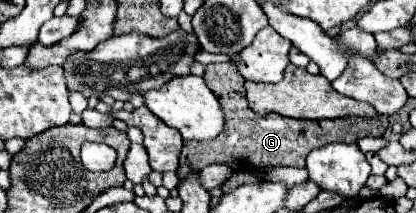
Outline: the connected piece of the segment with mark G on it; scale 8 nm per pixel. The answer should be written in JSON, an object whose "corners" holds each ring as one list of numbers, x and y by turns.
{"corners":[[233,62,225,64,209,64,205,68,205,82,211,88,211,92,221,102,221,108,225,112,225,128,223,132,209,142,193,142,187,140,181,150,181,162,179,162,179,178,187,174,191,168,201,170,209,164,231,164,235,170,247,170,255,172,259,168,269,166,295,166,303,168,305,158,311,150,331,144,331,142,347,142,353,144,365,136,377,138,385,132,385,116,345,116,335,120,295,120,285,116,255,116,247,104,247,98,243,96,243,76,237,72,237,66]]}

